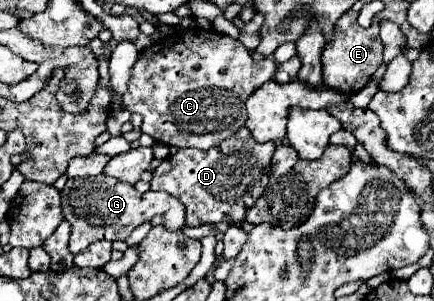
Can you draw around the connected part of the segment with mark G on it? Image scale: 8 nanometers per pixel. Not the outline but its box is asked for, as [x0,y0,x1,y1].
[61,174,185,254]

